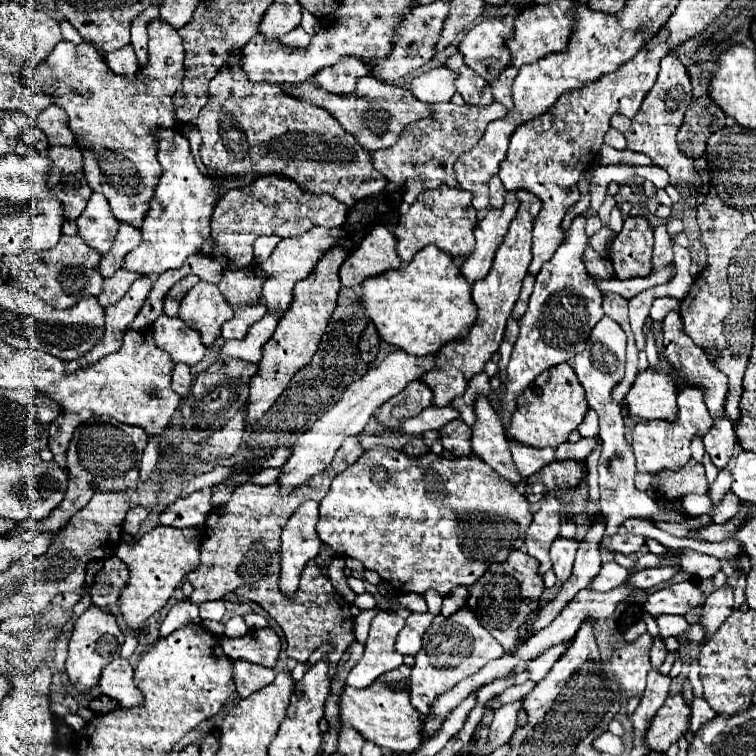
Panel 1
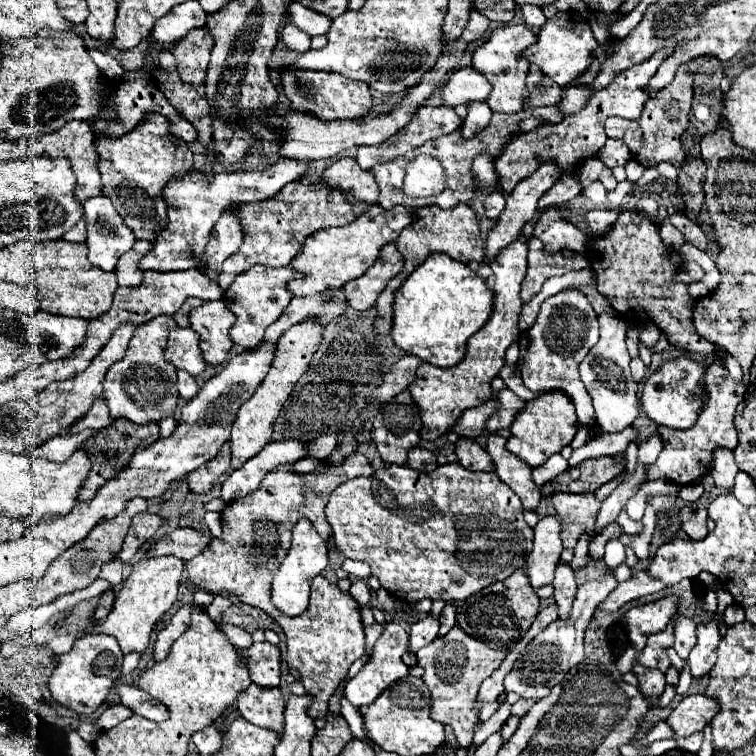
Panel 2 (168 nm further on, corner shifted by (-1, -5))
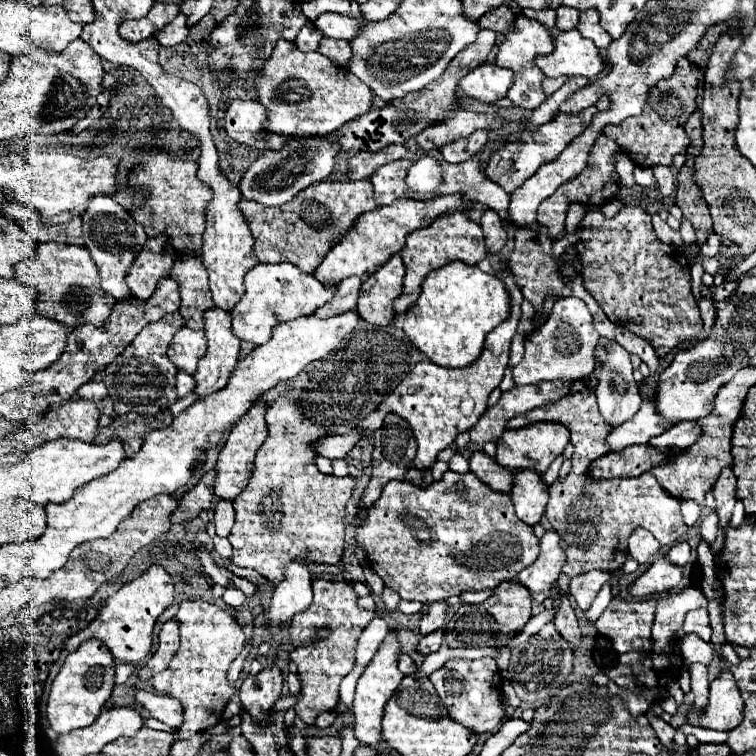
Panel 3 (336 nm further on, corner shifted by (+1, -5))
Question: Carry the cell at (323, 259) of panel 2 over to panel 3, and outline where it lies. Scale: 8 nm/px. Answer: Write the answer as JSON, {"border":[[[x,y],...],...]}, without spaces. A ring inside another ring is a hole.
{"border":[[[462,193],[440,195],[440,197],[434,197],[430,201],[398,199],[392,205],[378,207],[376,211],[370,211],[370,213],[360,215],[360,219],[356,221],[356,225],[348,231],[348,235],[334,249],[328,251],[326,259],[322,261],[322,265],[318,267],[318,271],[314,275],[316,275],[316,279],[320,283],[338,285],[342,279],[346,279],[350,275],[362,277],[362,275],[366,275],[366,271],[372,273],[376,267],[380,267],[382,263],[386,263],[392,255],[396,255],[404,247],[406,237],[412,231],[432,225],[438,215],[452,213],[452,211],[466,213],[470,209],[474,209],[474,203],[468,201],[468,199],[464,199]]]}

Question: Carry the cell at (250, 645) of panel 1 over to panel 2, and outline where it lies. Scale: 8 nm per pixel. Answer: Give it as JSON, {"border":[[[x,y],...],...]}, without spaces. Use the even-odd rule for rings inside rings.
{"border":[[[268,641],[252,643],[248,649],[240,649],[240,661],[248,667],[250,679],[262,687],[278,687],[280,683],[280,649]]]}

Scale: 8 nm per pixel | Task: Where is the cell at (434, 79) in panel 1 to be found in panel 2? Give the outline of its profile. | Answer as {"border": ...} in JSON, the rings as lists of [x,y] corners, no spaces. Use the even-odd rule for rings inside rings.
{"border":[[[464,67],[452,71],[450,79],[442,87],[442,103],[446,107],[456,107],[470,101],[486,101],[492,85],[484,75],[476,73],[474,67]]]}

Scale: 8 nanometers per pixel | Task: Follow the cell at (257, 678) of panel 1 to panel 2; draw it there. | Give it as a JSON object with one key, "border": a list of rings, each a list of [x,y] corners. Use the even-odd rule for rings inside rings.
{"border":[[[252,683],[246,691],[240,693],[238,711],[250,723],[282,733],[284,699],[278,687],[260,687]]]}

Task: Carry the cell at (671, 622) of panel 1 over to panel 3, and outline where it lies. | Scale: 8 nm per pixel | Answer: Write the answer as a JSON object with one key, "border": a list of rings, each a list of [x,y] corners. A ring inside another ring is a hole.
{"border":[[[690,635],[690,637],[682,639],[680,647],[682,647],[682,659],[686,665],[692,665],[692,663],[704,663],[706,667],[712,665],[714,649],[710,647],[710,643],[700,641],[698,637]]]}

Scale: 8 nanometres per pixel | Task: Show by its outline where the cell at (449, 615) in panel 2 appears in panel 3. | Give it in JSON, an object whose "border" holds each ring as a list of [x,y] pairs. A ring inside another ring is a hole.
{"border":[[[434,631],[432,635],[422,637],[420,643],[418,643],[418,647],[416,647],[416,651],[422,653],[422,655],[428,655],[428,653],[438,651],[440,645],[442,645],[442,635],[444,635],[444,631]]]}

